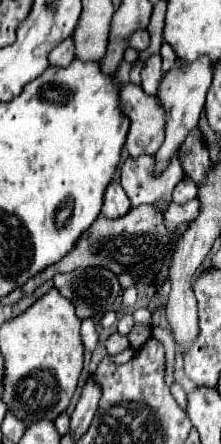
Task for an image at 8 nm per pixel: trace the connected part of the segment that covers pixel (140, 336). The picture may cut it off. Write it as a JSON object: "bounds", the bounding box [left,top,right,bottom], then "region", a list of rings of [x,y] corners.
{"bounds":[129,323,151,349],"region":[[[135,323],[135,325],[133,325],[133,331],[129,333],[131,347],[133,347],[133,349],[139,349],[149,337],[151,337],[151,327],[149,327],[149,325],[143,325],[143,323]]]}

